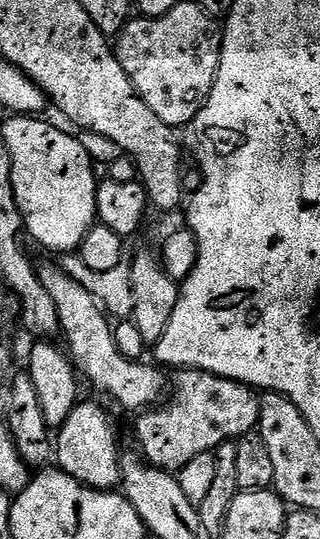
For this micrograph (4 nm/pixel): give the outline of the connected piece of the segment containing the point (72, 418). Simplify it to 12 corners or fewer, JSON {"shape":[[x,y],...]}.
{"shape":[[81,402],[56,433],[58,469],[87,488],[120,485],[106,412]]}

